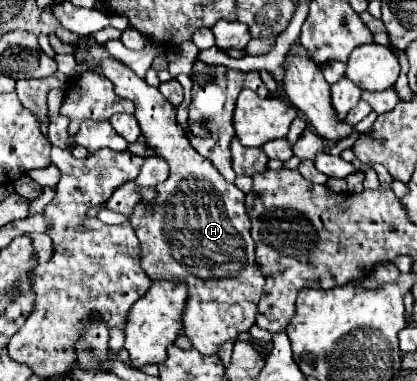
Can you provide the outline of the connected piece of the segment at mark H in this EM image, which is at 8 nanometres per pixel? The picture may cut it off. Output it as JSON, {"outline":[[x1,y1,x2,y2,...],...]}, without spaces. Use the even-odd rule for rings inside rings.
{"outline":[[79,37,75,43,75,59,85,65,87,69,97,71,99,75,107,77,113,83,113,89,119,97,125,97,135,103,135,117,141,125,143,135,147,137,147,143,155,149,155,155,163,157,169,167,169,179,165,183,157,185,157,199,155,203,145,209,143,201,137,205,137,209,131,215,131,225,135,229,135,235,141,243,141,265,145,273,157,281,157,279,171,279,171,281,185,281,189,287,189,299,185,307,185,335,191,339,193,347,201,351,203,355,217,355,221,345,227,341,237,341,239,333,249,331,249,327,255,323,257,305,265,287,265,277,255,265,255,245,249,235,249,217,245,213,245,193,241,193,233,183,227,183,205,157,201,157,193,147,189,145,187,135,181,131,181,127,175,121,175,107,159,93,157,87,151,87,145,79,137,77,125,63,117,61,107,49,99,43,95,43,89,37],[195,273,213,273,211,277,203,279],[215,273,237,273,235,277,215,277]]}

